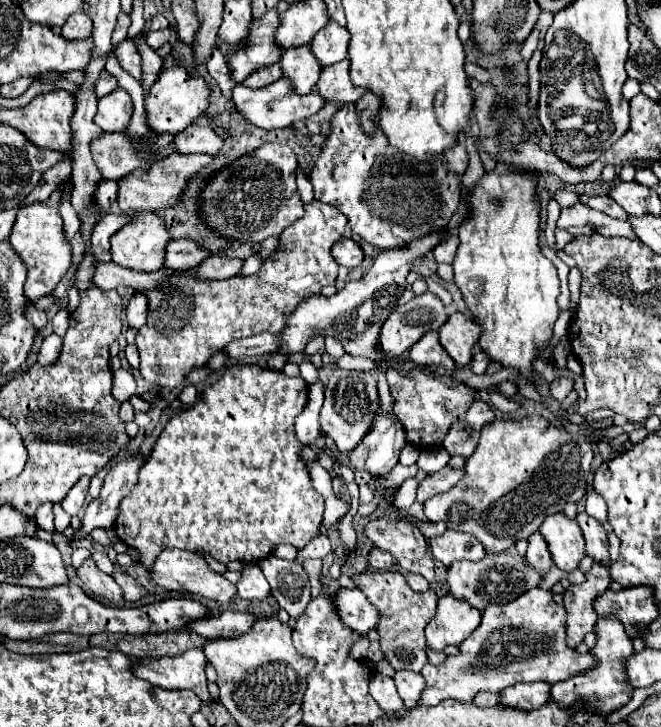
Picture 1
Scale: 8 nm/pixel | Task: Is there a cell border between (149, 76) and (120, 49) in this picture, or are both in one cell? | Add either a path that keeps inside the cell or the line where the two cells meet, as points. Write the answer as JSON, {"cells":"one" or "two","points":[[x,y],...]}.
{"cells":"two","points":[[132,40],[133,42],[135,42],[135,46],[138,48],[138,53],[141,55],[142,60],[142,79],[139,80]]}

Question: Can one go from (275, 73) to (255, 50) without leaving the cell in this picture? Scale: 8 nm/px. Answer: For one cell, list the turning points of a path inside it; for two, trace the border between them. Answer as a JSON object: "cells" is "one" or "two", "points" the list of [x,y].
{"cells":"two","points":[[243,83],[245,81],[245,78],[248,78],[249,74],[252,74],[253,72],[255,72],[255,70],[258,70],[263,66],[279,63]]}

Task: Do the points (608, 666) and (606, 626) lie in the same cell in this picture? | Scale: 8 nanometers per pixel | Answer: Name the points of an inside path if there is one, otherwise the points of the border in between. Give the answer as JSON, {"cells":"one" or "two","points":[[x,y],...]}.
{"cells":"one","points":[[616,650]]}

